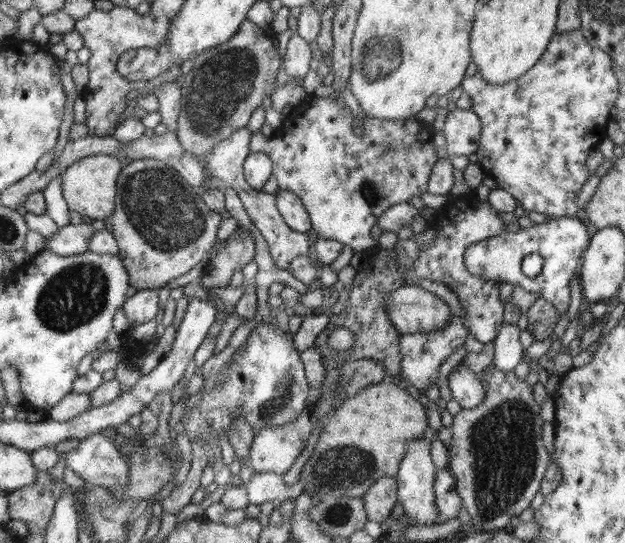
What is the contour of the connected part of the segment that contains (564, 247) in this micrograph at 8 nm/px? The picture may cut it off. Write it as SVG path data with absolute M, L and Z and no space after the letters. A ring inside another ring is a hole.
M579 217L547 218L544 223L535 223L529 229L505 232L503 235L467 246L464 263L471 274L494 282L496 285L509 282L514 288L518 284L529 292L535 292L550 302L560 316L569 308L571 300L569 282L573 276L577 276L575 270L580 268L582 256L589 244L589 234ZM531 254L539 254L545 260L541 274L535 278L525 276L521 272L521 261Z

